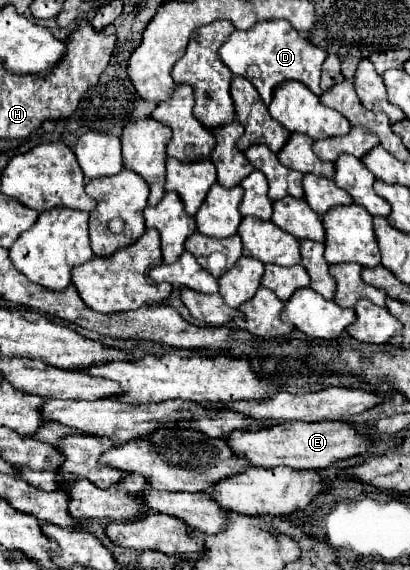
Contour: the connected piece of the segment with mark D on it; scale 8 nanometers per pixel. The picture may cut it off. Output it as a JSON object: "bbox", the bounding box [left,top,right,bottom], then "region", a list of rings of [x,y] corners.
{"bbox":[219,20,327,104],"region":[[[261,20],[249,30],[235,30],[219,48],[219,58],[233,74],[249,80],[257,88],[265,104],[271,102],[275,86],[285,80],[297,80],[305,84],[317,96],[321,94],[319,76],[321,76],[321,64],[327,58],[327,52],[311,44],[303,34],[291,28],[287,20]]]}

